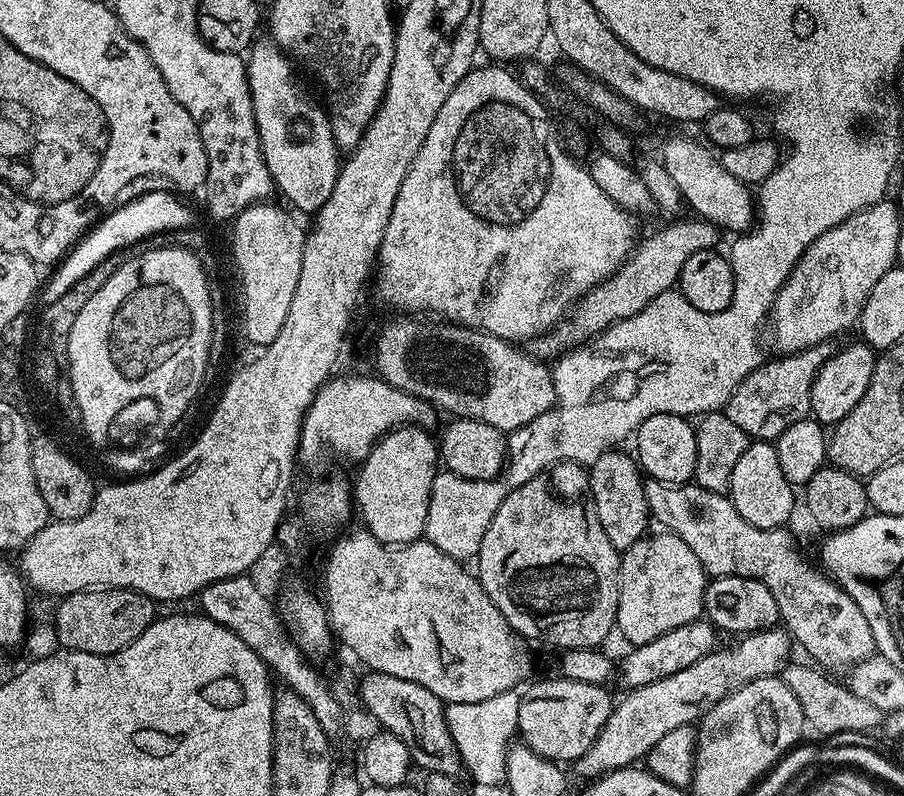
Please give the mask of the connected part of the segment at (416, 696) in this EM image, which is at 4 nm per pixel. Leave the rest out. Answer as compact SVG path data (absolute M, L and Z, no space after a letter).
M369 671L367 675L368 677L365 678L364 676L359 681L363 711L368 711L380 723L378 725L383 731L392 732L395 738L400 738L405 743L411 759L416 762L420 760L425 773L437 772L438 774L459 777L462 772L462 765L458 750L454 746L454 738L450 734L446 722L446 714L444 713L446 705L444 701L439 700L434 694L430 694L430 690L426 690L426 686L418 686L418 682L406 682L406 678L394 678L390 674L374 671Z

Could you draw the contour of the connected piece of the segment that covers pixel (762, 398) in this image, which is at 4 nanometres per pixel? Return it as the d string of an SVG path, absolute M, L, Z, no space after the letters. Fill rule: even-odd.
M825 342L807 348L802 352L779 355L776 359L761 363L734 390L722 411L730 418L730 422L746 433L756 442L774 442L794 422L809 419L812 407L810 406L810 392L814 386L814 378L818 378L818 370L833 354L831 343Z

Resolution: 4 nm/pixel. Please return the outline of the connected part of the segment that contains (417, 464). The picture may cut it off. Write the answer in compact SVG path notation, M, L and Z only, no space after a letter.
M411 426L394 428L392 431L387 432L381 440L376 441L376 443L372 445L370 454L359 465L360 473L357 474L356 480L354 479L354 504L358 509L358 516L361 516L361 518L364 519L363 527L374 538L378 538L378 542L382 542L383 544L412 544L424 536L428 503L430 502L430 494L432 493L432 483L434 482L434 478L438 471L438 444L434 439L434 436L432 438L432 435L433 433L431 431L423 428L414 428Z

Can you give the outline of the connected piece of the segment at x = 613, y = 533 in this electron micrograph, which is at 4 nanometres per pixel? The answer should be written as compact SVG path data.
M624 450L604 452L590 465L588 472L598 522L602 522L606 538L610 538L610 546L614 546L617 550L629 548L634 546L634 542L645 539L649 531L648 524L650 525L642 469L631 455L628 457L626 453L620 451Z

